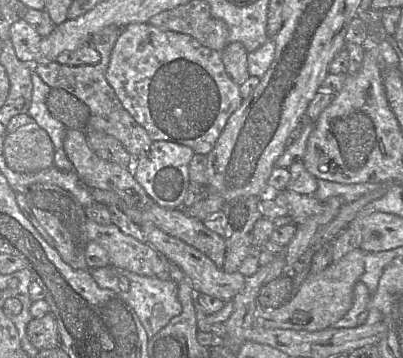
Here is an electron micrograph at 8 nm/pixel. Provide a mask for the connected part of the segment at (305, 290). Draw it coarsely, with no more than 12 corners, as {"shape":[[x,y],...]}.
{"shape":[[360,248],[309,274],[257,326],[315,332],[352,307]]}

